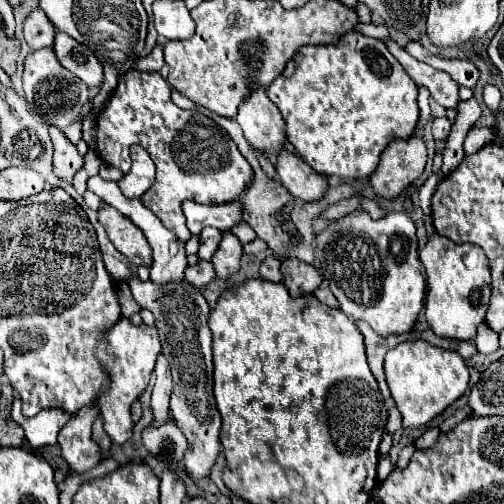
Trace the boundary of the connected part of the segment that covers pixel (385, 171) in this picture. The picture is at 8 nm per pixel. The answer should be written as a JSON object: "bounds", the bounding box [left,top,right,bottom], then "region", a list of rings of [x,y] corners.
{"bounds":[369,138,427,198],"region":[[[421,138],[393,140],[381,154],[381,162],[369,178],[371,188],[381,198],[399,196],[413,180],[417,180],[427,162],[427,148]]]}

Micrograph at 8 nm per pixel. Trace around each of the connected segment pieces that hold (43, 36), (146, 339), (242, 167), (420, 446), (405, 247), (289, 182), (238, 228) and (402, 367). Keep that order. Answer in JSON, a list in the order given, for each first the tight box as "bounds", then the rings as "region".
[{"bounds":[23,8,55,50],"region":[[[35,8],[29,12],[23,24],[23,36],[31,50],[39,48],[53,48],[55,38],[55,26],[49,22],[45,12],[41,8]]]},{"bounds":[97,318,161,444],"region":[[[121,318],[115,328],[109,330],[109,336],[97,346],[97,362],[105,368],[109,376],[109,388],[99,396],[99,408],[105,418],[105,432],[111,436],[115,444],[125,444],[131,438],[133,420],[131,420],[131,404],[141,396],[151,380],[151,372],[155,368],[155,360],[161,354],[161,342],[157,338],[155,326],[133,326],[129,318]]]},{"bounds":[97,70,253,240],"region":[[[129,70],[115,88],[109,104],[97,114],[97,152],[107,164],[127,174],[131,168],[129,146],[143,146],[157,166],[157,178],[141,196],[141,202],[179,240],[187,240],[181,210],[183,200],[199,204],[229,204],[239,200],[241,192],[253,182],[253,170],[219,124],[197,110],[177,108],[169,98],[169,90],[169,84],[159,72]]]},{"bounds":[415,428,439,450],"region":[[[429,428],[415,440],[415,446],[417,450],[427,450],[437,442],[437,438],[439,438],[439,428]]]},{"bounds":[315,210,425,334],"region":[[[355,210],[343,218],[329,222],[315,240],[315,256],[319,258],[319,272],[329,282],[331,292],[341,304],[341,310],[355,320],[365,320],[381,334],[409,332],[423,308],[425,278],[417,252],[417,228],[405,212],[389,212],[381,220],[373,220],[365,210]]]},{"bounds":[275,148,329,202],"region":[[[285,148],[277,154],[275,170],[277,170],[277,176],[279,176],[281,184],[295,198],[305,200],[305,202],[321,200],[323,194],[329,188],[325,176],[315,172],[305,160],[301,160],[297,154],[293,154],[293,152],[285,150]]]},{"bounds":[231,222,255,244],"region":[[[241,222],[241,224],[235,224],[233,228],[231,228],[231,232],[241,240],[241,244],[247,244],[247,242],[251,242],[251,240],[255,240],[255,232],[253,232],[253,228],[247,224],[247,222]]]},{"bounds":[385,340,469,428],"region":[[[425,340],[401,342],[385,356],[385,378],[391,396],[403,414],[405,428],[421,428],[439,416],[449,404],[465,394],[469,386],[469,370],[465,360],[453,352],[437,348]]]}]

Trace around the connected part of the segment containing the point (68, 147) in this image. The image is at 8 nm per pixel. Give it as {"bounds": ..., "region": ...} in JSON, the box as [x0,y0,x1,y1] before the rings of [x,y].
{"bounds":[45,124,83,184],"region":[[[45,124],[45,126],[49,130],[49,136],[51,136],[53,148],[55,148],[55,156],[53,156],[55,176],[71,184],[75,172],[83,166],[83,158],[79,156],[77,148],[69,142],[69,138],[59,128],[53,128],[53,124]]]}

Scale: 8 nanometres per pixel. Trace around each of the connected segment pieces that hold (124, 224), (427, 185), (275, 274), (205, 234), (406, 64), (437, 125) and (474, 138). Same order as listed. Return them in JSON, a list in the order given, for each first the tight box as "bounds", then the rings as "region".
[{"bounds":[99,202,151,266],"region":[[[101,202],[99,210],[99,224],[107,230],[109,240],[113,242],[113,246],[131,260],[131,264],[141,266],[141,264],[151,264],[151,250],[149,244],[141,232],[141,228],[137,228],[127,216],[121,216],[121,212],[117,212],[113,206]]]},{"bounds":[419,172,445,234],"region":[[[443,172],[435,174],[435,176],[429,176],[423,186],[419,188],[419,206],[423,210],[423,222],[425,222],[425,228],[429,234],[435,234],[435,226],[433,226],[433,218],[431,218],[431,196],[435,194],[439,182],[445,178]]]},{"bounds":[259,256,281,282],"region":[[[267,256],[259,268],[261,278],[269,282],[281,282],[281,260],[275,256]]]},{"bounds":[197,228,221,260],"region":[[[205,228],[201,232],[201,242],[199,242],[197,256],[201,260],[211,260],[211,256],[215,254],[219,242],[221,242],[221,230],[217,230],[217,228]]]},{"bounds":[385,40,459,108],"region":[[[385,40],[385,46],[401,62],[401,66],[405,68],[405,72],[417,84],[423,84],[423,86],[429,88],[433,100],[437,100],[445,108],[457,108],[457,104],[459,104],[459,94],[457,94],[459,86],[457,86],[457,82],[447,72],[435,70],[429,64],[415,60],[405,48],[401,48],[393,40]]]},{"bounds":[433,116,451,140],"region":[[[445,116],[435,118],[433,120],[433,136],[435,136],[435,140],[445,140],[449,136],[449,128],[451,128],[451,122]]]},{"bounds":[463,126,492,156],"region":[[[474,126],[471,130],[469,130],[463,143],[465,155],[469,156],[474,154],[489,142],[492,142],[492,134],[490,134],[490,129]]]}]

